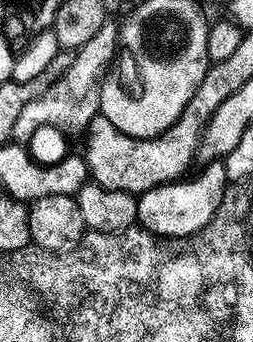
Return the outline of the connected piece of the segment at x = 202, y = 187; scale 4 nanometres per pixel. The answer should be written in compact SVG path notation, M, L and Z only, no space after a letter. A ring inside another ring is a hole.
M215 159L201 167L203 169L195 177L187 176L141 194L138 197L137 224L154 234L155 238L193 237L196 231L203 229L212 215L218 213L220 203L226 196L228 182L226 166L221 160Z

